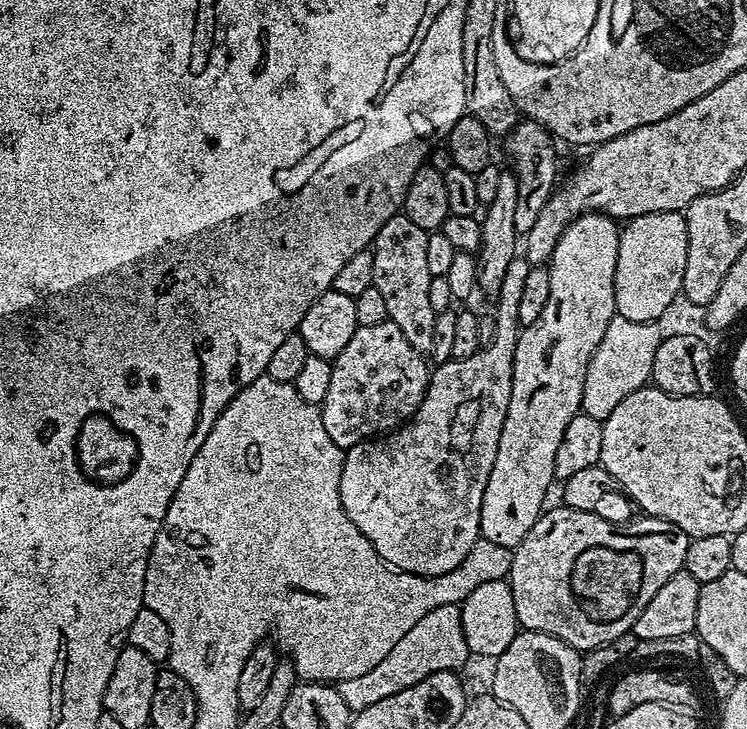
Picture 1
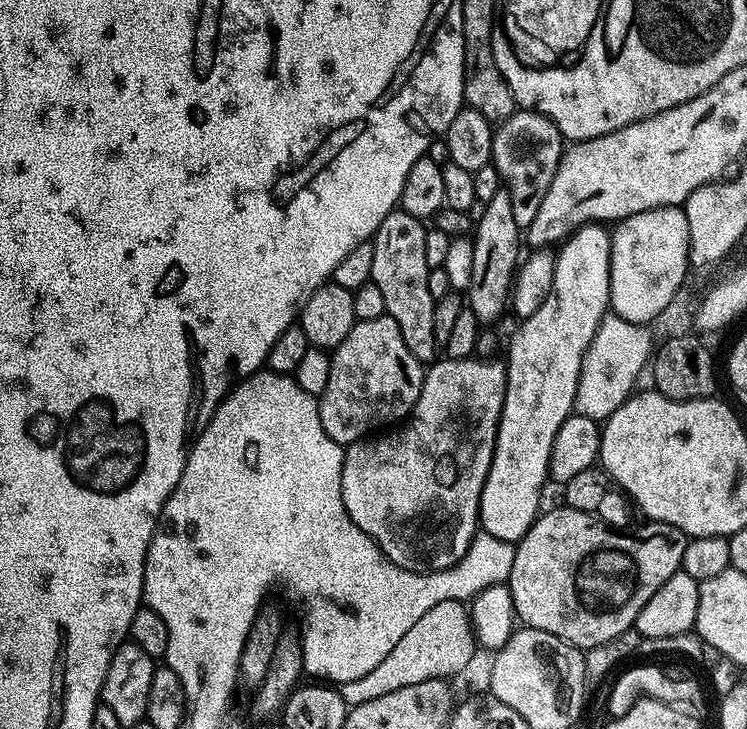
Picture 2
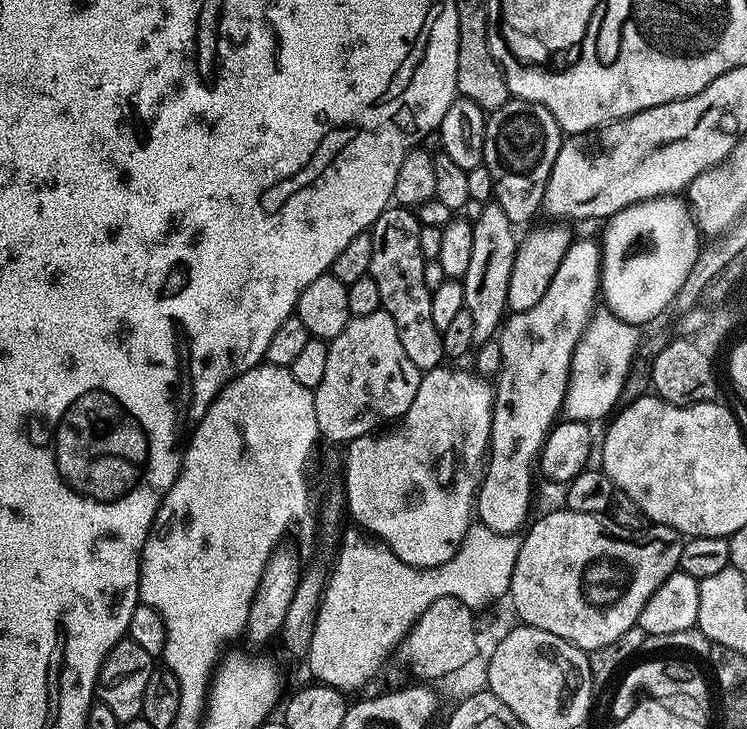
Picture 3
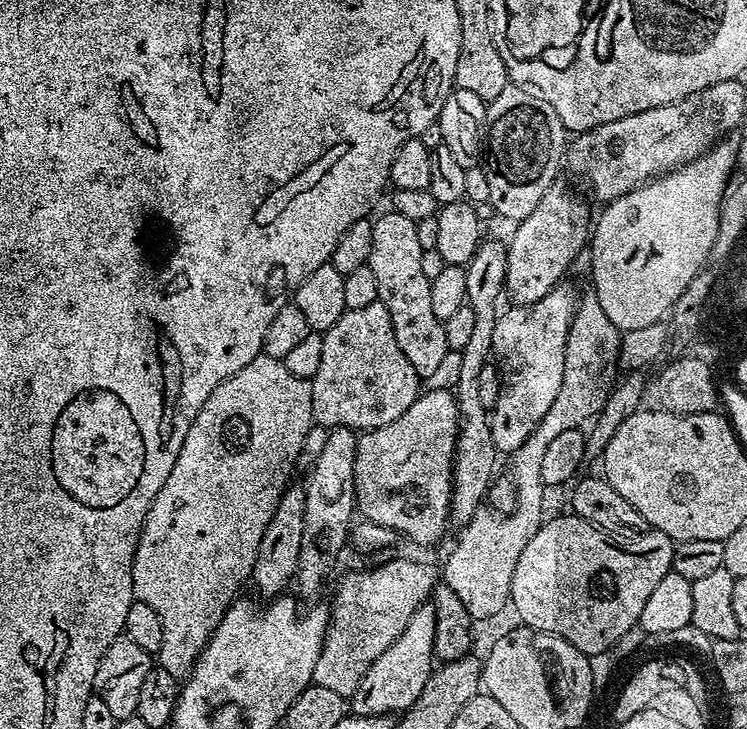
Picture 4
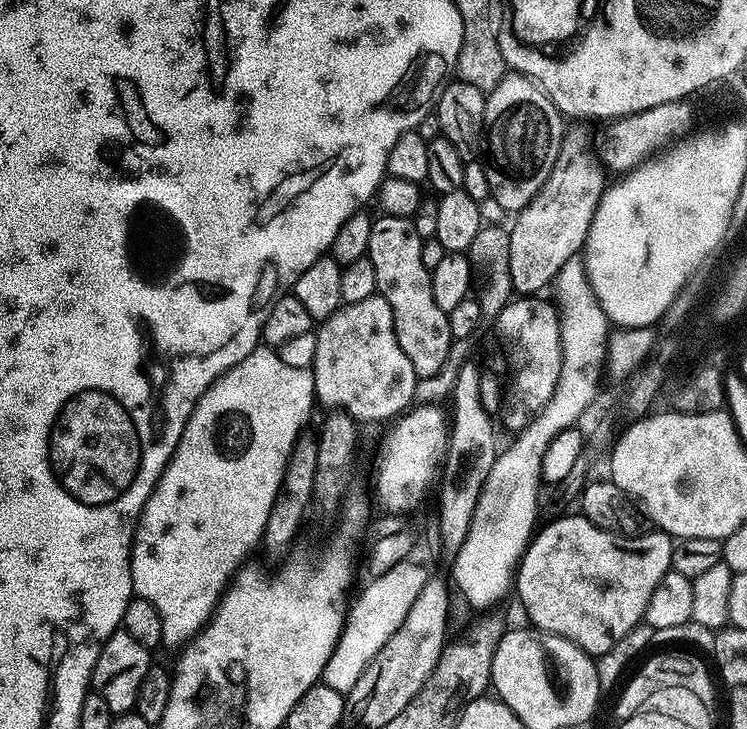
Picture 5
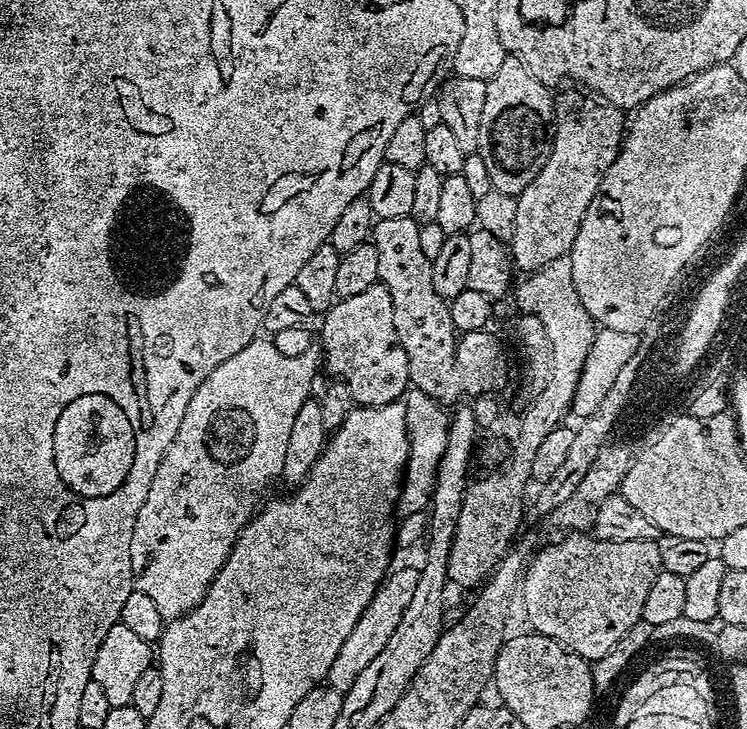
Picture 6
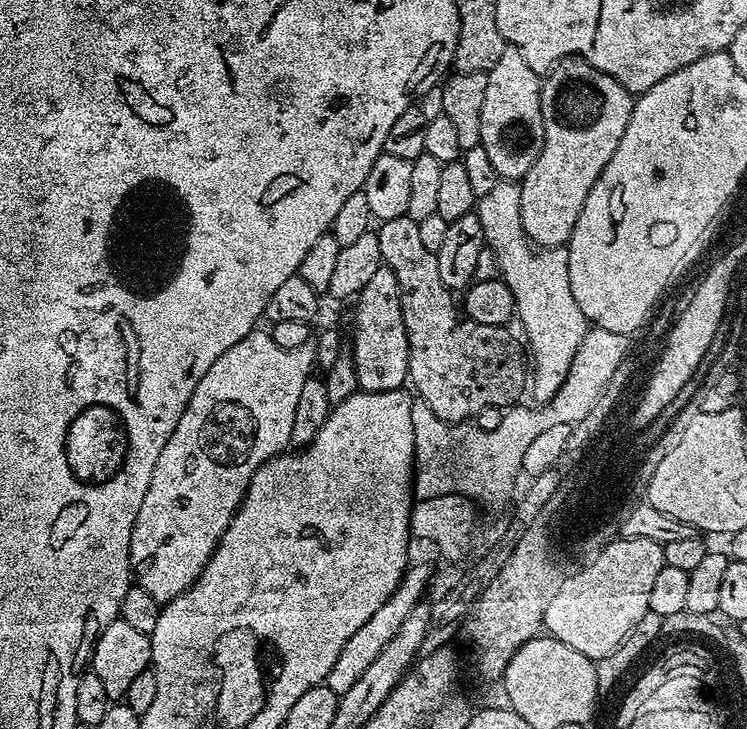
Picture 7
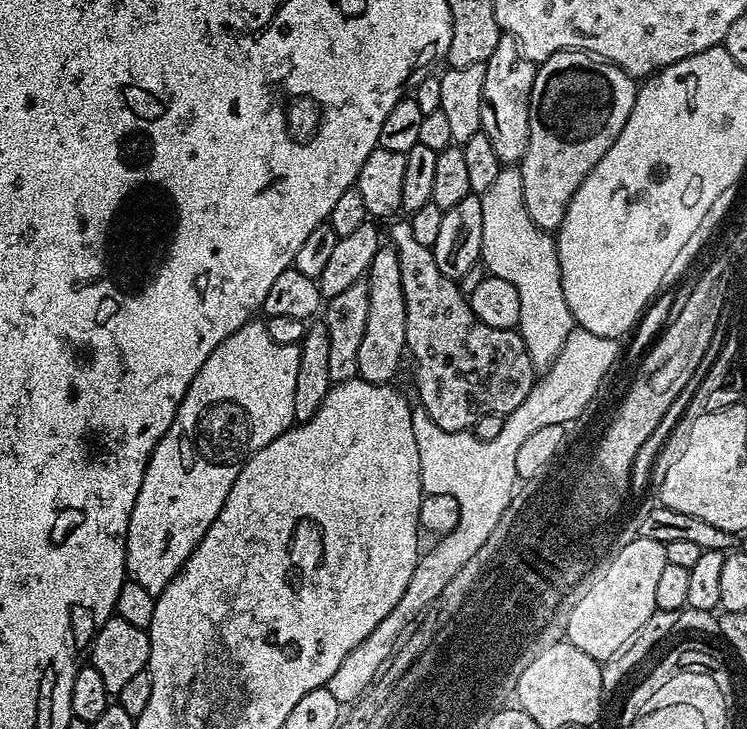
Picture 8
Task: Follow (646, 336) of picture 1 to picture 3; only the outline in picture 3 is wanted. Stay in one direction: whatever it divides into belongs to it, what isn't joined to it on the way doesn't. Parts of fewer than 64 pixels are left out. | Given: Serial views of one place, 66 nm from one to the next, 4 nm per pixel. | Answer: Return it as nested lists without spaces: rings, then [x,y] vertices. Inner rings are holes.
[[[607,306],[592,309],[592,317],[588,319],[588,325],[572,351],[563,419],[597,422],[603,416],[608,418],[613,415],[614,409],[621,403],[620,395],[624,392],[624,383],[628,380],[628,371],[636,356],[636,346],[641,340],[641,329],[619,320]]]

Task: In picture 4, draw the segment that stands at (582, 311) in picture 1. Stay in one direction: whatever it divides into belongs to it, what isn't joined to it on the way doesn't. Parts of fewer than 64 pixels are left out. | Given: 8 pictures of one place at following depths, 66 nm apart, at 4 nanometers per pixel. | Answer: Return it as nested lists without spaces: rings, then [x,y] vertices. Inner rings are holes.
[[[557,286],[546,298],[538,298],[538,302],[508,306],[497,315],[492,352],[503,373],[503,383],[498,402],[490,409],[493,446],[497,453],[517,452],[538,422],[546,418],[546,410],[554,406],[554,398],[558,398],[558,390],[562,390],[566,338],[576,306],[577,301],[572,300],[564,286]]]

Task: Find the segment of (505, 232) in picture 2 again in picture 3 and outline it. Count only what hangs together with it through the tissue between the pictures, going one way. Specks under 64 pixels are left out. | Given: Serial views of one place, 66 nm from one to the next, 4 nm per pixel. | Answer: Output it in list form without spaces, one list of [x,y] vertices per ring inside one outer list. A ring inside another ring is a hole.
[[[489,202],[479,209],[480,213],[474,216],[472,225],[472,233],[474,234],[474,247],[470,250],[470,266],[466,270],[466,274],[462,278],[464,306],[473,319],[473,339],[492,340],[502,326],[505,314],[507,313],[508,292],[510,270],[514,266],[514,258],[516,257],[516,246],[518,236],[515,236],[514,225],[506,218],[506,214],[502,210],[502,206],[495,202]]]

